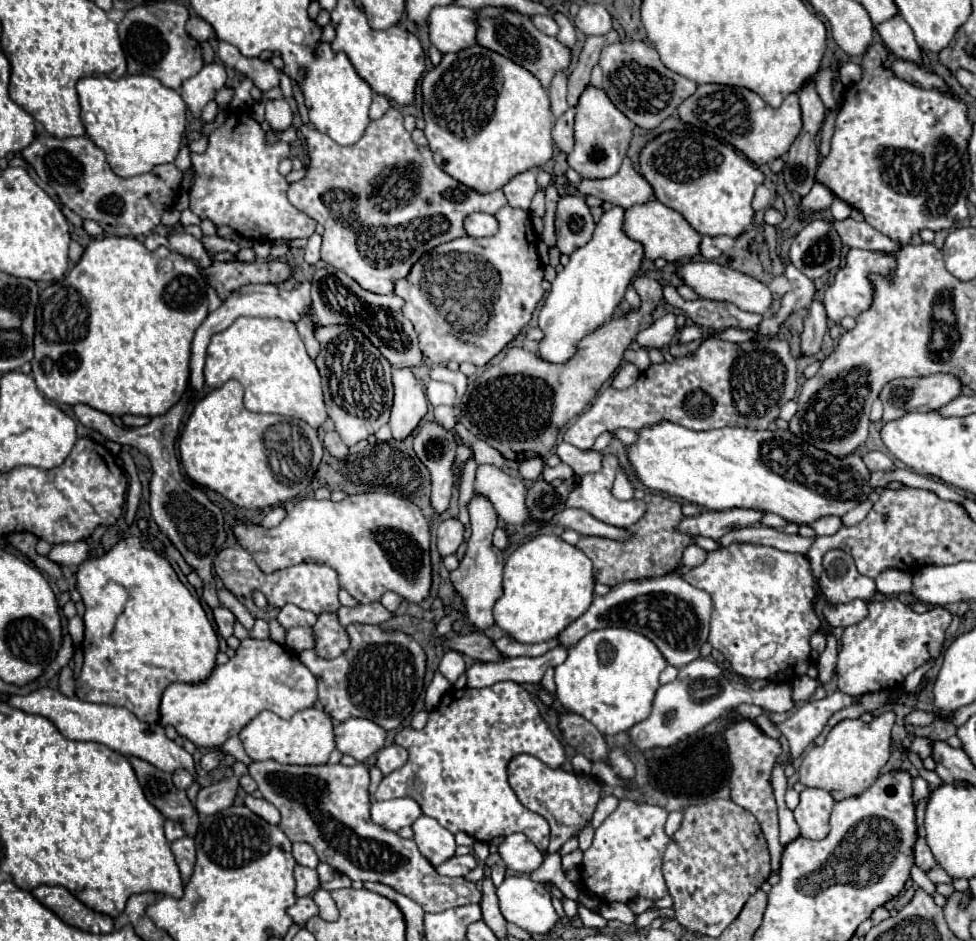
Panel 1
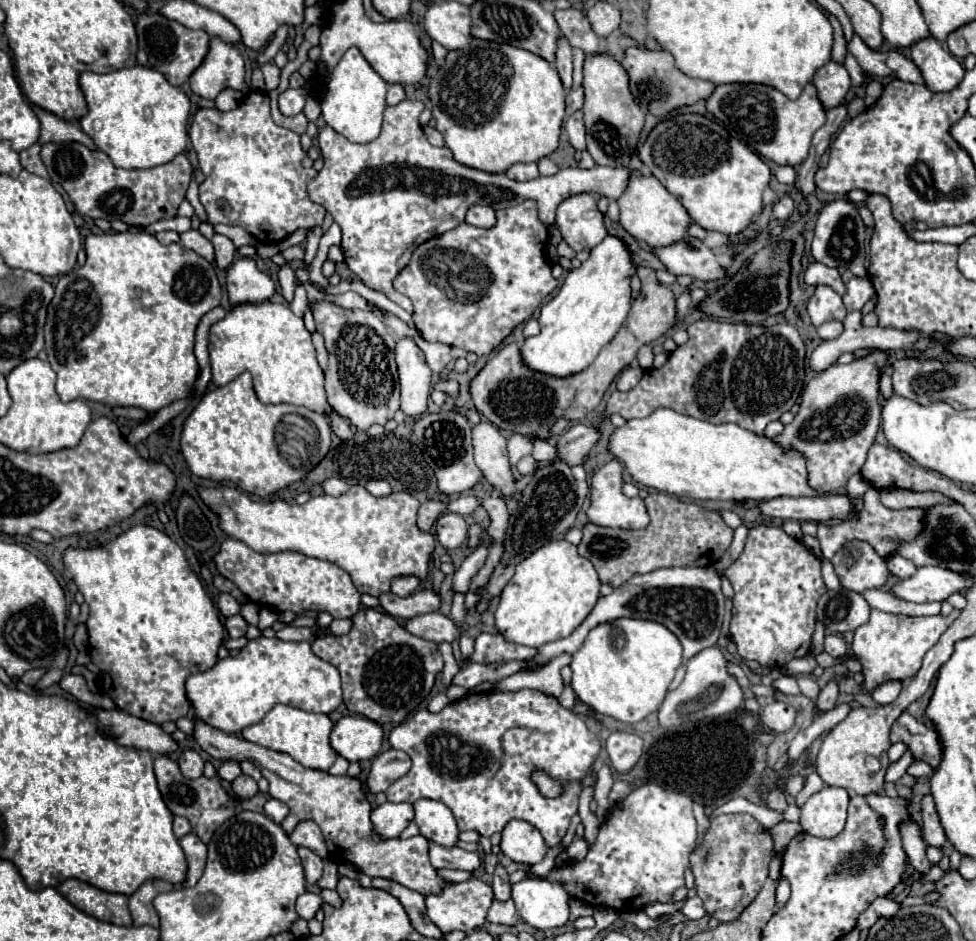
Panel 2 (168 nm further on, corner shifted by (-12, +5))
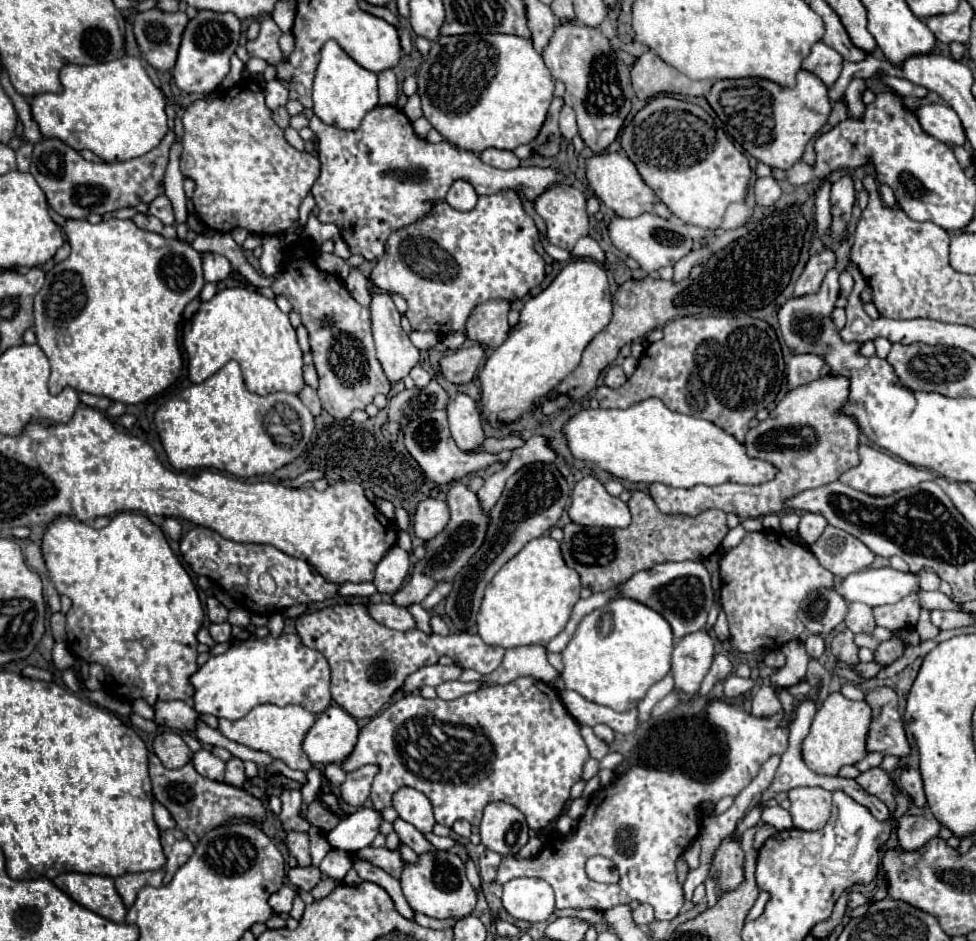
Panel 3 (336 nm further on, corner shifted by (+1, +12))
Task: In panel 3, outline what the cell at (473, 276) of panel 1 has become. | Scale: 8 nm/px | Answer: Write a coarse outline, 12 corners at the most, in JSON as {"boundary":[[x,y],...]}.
{"boundary":[[516,191],[396,229],[372,279],[416,331],[544,281]]}

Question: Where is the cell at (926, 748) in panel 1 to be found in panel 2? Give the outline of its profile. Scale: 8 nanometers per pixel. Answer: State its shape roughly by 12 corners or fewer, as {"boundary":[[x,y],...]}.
{"boundary":[[907,750],[889,766],[885,780],[897,782],[907,772],[915,756]]}

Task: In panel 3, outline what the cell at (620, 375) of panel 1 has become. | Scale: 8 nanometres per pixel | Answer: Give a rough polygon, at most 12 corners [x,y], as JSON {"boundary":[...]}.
{"boundary":[[610,367],[604,383],[620,387],[626,383],[622,367]]}

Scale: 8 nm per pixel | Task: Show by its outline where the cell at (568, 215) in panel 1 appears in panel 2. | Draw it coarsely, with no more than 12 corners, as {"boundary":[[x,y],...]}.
{"boundary":[[593,194],[557,208],[555,226],[575,252],[607,236]]}

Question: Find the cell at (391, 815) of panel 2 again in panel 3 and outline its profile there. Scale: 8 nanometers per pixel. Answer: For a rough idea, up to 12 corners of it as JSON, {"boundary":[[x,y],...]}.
{"boundary":[[358,809],[342,819],[326,841],[332,849],[358,853],[372,845],[382,817]]}

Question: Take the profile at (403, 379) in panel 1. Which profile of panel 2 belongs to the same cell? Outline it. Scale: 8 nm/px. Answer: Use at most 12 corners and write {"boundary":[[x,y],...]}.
{"boundary":[[411,338],[397,342],[401,410],[427,412],[433,372]]}

